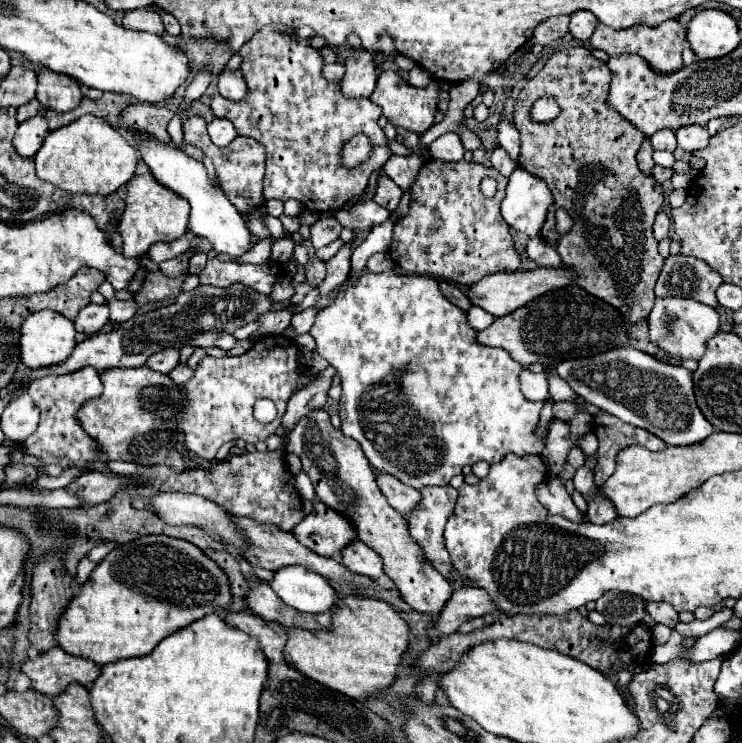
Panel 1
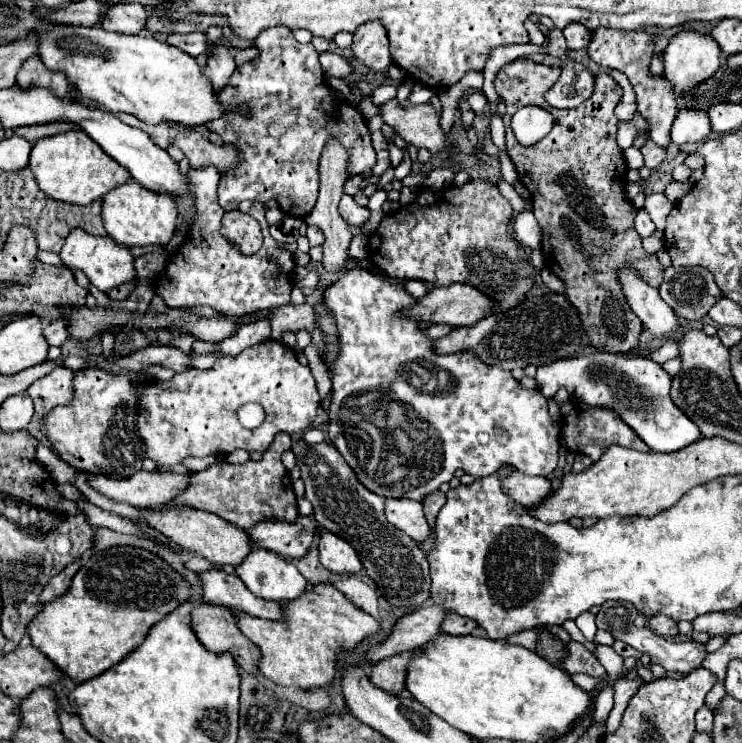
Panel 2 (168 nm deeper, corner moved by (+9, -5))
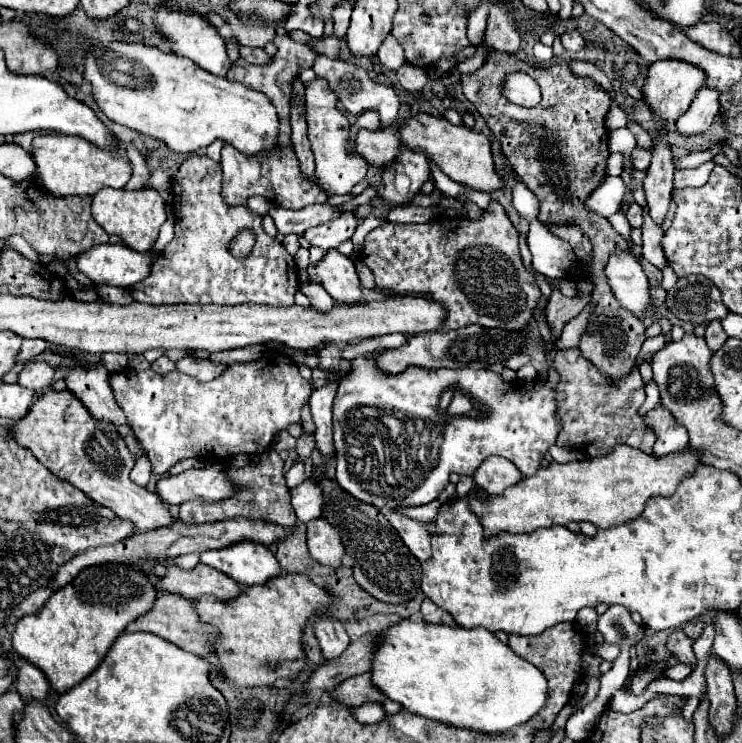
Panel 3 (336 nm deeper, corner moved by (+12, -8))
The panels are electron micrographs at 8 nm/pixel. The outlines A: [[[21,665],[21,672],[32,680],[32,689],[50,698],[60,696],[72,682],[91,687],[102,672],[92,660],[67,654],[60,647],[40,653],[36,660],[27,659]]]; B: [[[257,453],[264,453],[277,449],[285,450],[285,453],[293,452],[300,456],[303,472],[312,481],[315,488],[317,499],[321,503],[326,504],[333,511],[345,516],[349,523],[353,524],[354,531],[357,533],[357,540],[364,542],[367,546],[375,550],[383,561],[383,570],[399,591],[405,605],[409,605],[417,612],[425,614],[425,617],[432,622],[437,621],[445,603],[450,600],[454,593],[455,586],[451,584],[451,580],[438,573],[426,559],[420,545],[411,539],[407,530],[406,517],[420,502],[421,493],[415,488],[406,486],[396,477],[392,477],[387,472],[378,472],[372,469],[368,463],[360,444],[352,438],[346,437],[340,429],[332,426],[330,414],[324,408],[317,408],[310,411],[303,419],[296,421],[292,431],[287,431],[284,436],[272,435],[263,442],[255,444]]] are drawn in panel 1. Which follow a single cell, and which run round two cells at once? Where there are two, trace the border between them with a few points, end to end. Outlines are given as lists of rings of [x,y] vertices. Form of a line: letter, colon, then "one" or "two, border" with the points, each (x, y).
A: one
B: two, border (375, 471), (374, 479), (377, 487), (387, 501), (405, 517)

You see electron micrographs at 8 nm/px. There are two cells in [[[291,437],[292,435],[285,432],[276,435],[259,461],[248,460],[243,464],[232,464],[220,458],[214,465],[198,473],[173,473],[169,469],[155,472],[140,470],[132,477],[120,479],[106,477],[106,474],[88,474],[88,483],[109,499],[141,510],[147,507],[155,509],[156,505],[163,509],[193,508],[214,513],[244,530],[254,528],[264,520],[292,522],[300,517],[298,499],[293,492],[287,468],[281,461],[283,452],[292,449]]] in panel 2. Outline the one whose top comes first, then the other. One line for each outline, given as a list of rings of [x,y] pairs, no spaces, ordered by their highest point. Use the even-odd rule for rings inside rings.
[[[285,432],[276,435],[259,461],[248,460],[243,464],[232,464],[220,458],[203,471],[189,473],[188,489],[178,497],[172,498],[163,509],[186,507],[214,513],[244,530],[254,528],[264,520],[298,520],[298,499],[293,492],[287,468],[281,461],[283,452],[292,449],[291,437],[292,435]]]
[[[140,470],[132,477],[128,478],[112,478],[106,477],[106,474],[88,474],[88,483],[99,491],[101,494],[106,495],[109,499],[124,502],[124,504],[131,505],[138,509],[151,507],[153,509],[163,508],[167,502],[172,498],[178,497],[188,489],[189,478],[188,472],[173,473],[168,470],[155,470],[155,472],[148,472]]]

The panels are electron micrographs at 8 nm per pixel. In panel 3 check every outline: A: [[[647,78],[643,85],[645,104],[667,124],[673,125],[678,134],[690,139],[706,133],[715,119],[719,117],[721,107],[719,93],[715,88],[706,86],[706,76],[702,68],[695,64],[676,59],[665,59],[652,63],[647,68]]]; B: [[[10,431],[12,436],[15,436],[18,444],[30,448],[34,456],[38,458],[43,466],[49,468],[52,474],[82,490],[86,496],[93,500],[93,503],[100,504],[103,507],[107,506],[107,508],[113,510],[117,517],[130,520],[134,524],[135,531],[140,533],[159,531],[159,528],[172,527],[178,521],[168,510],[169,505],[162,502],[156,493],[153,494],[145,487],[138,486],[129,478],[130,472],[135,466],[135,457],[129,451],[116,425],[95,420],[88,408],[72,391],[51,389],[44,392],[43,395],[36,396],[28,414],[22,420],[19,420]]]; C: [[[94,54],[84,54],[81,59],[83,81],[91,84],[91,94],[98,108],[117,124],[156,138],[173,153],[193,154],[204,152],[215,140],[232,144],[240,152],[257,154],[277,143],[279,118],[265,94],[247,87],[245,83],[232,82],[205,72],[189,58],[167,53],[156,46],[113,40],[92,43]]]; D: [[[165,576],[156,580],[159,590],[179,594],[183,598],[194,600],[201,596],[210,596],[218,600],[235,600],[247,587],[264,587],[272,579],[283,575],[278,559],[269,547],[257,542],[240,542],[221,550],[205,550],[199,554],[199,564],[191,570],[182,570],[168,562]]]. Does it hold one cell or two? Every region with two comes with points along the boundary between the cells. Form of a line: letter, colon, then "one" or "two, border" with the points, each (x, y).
A: two, border (705, 86), (693, 97), (686, 111), (673, 124)
B: one
C: one
D: two, border (199, 563), (211, 565), (223, 571), (243, 588)

